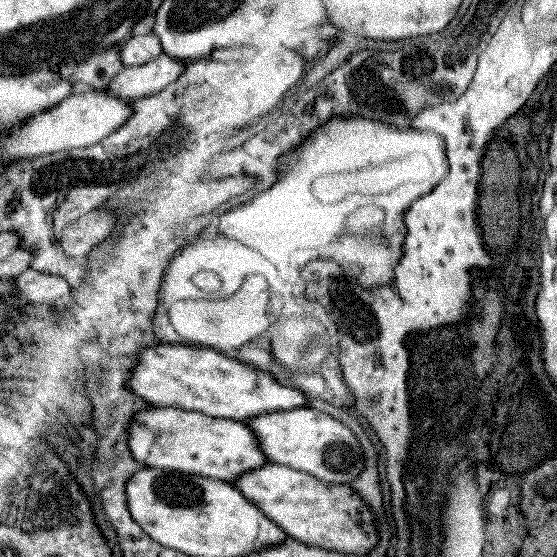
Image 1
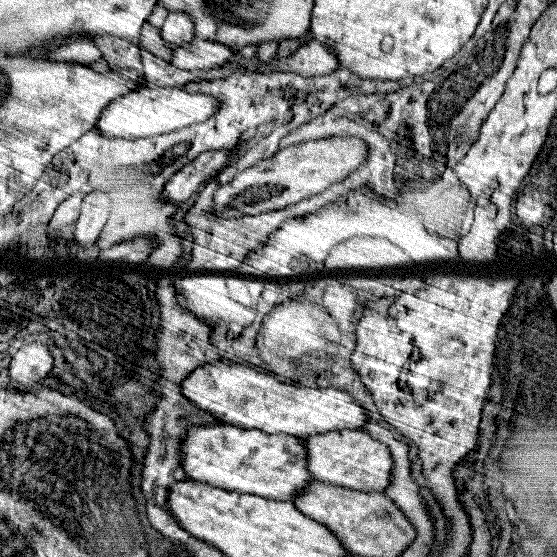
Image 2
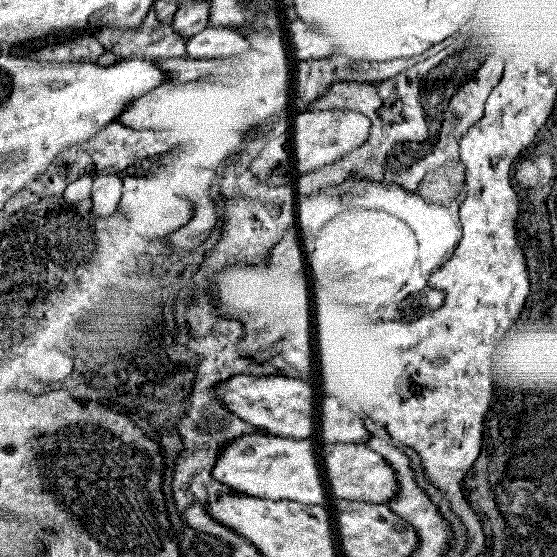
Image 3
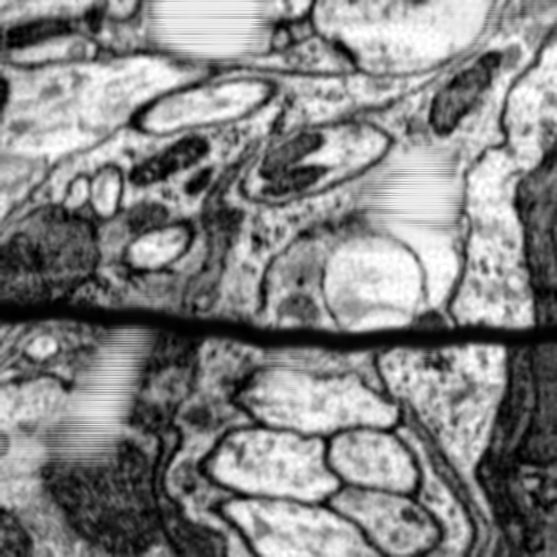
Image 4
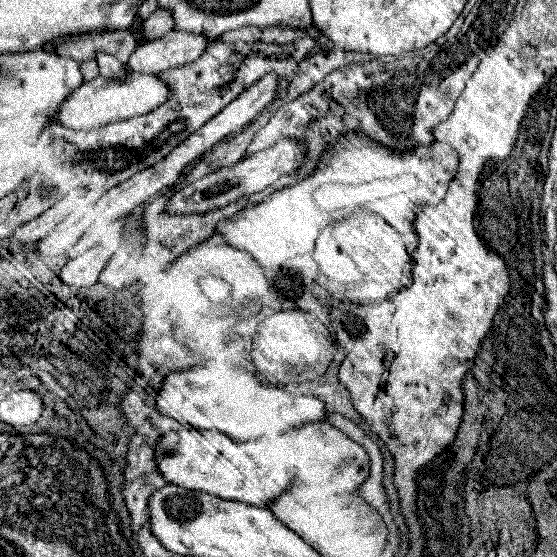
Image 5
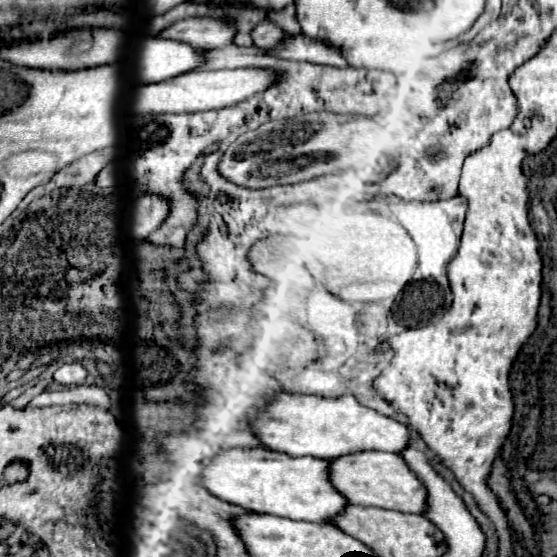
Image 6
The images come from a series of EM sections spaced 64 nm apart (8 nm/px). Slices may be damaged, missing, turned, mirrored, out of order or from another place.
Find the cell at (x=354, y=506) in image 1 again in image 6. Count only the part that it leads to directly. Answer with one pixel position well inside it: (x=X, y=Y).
(x=407, y=541)

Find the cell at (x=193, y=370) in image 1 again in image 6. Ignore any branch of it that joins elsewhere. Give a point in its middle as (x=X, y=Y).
(x=302, y=425)

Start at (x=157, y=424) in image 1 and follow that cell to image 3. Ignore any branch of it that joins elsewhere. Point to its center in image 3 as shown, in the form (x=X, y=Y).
(x=267, y=466)

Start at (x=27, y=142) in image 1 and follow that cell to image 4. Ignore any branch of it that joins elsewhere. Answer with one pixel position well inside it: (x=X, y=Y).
(x=224, y=103)

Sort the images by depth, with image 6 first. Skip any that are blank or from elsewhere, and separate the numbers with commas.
6, 4, 3, 2, 5, 1

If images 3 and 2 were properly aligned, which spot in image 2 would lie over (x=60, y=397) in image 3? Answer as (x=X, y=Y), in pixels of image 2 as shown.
(x=44, y=385)

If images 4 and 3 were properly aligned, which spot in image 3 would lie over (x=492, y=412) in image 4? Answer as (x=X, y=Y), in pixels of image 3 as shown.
(x=486, y=426)

